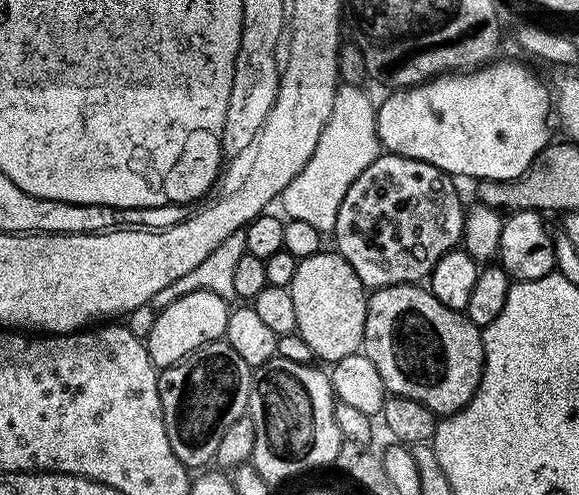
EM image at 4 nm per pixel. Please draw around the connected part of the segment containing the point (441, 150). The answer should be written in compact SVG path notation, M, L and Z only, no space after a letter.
M500 58L475 70L453 71L387 94L376 109L381 149L393 156L430 162L430 166L438 166L438 170L453 178L473 176L476 182L513 180L521 176L550 143L548 115L551 117L554 112L553 93L526 65L516 60Z

